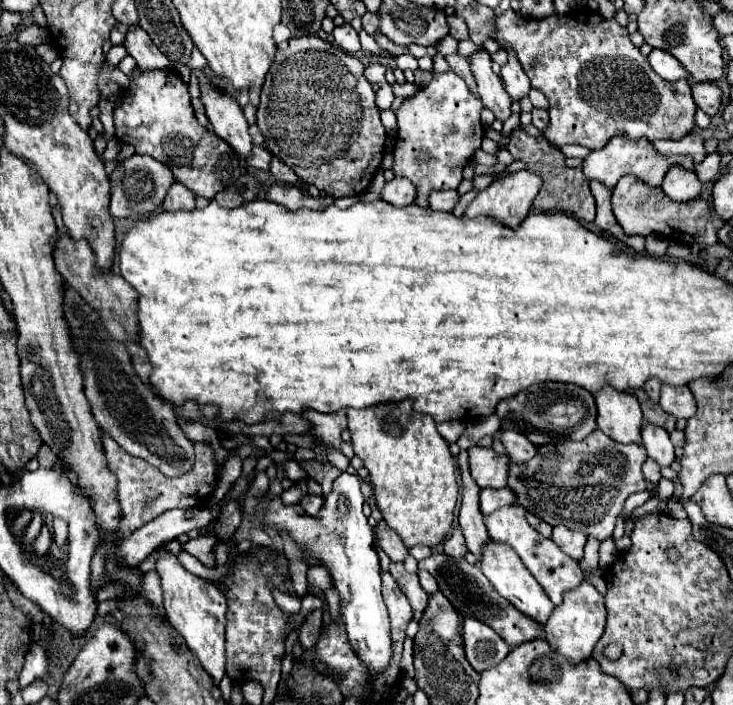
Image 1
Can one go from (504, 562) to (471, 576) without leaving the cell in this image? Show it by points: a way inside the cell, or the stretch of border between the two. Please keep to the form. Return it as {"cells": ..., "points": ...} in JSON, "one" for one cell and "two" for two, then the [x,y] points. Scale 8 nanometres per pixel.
{"cells":"two","points":[[478,563],[483,574],[491,582],[492,587],[495,587],[495,590],[504,599],[509,600],[523,614]]}

